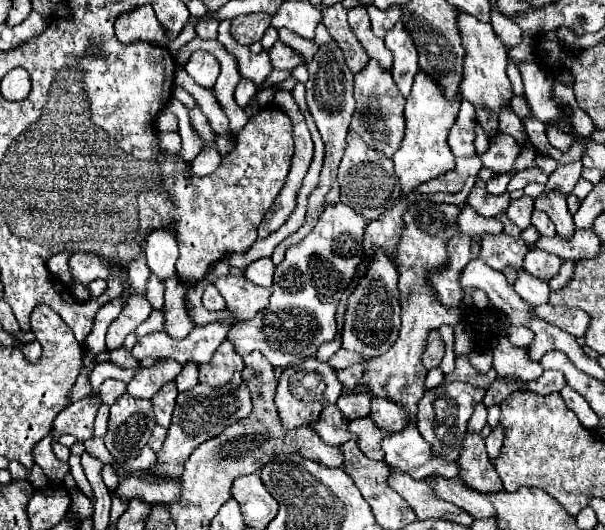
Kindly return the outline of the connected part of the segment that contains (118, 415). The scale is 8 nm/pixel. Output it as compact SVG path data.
M126 392L110 406L108 432L104 438L106 448L116 460L136 458L146 446L154 426L152 402L132 398Z

